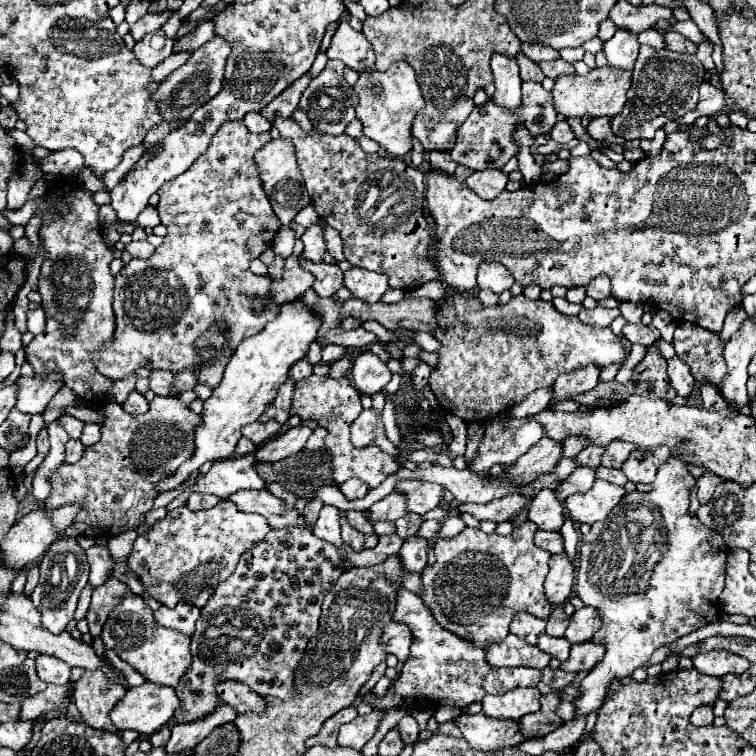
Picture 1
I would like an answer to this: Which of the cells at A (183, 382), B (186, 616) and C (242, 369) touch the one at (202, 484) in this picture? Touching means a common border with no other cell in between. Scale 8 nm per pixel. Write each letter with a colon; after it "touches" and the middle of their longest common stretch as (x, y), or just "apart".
A: apart
B: apart
C: touches (224, 458)

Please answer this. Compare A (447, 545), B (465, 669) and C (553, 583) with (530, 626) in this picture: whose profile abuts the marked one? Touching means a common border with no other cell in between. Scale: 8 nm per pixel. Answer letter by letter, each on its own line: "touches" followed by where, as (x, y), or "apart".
A: touches (527, 612)
B: apart
C: apart

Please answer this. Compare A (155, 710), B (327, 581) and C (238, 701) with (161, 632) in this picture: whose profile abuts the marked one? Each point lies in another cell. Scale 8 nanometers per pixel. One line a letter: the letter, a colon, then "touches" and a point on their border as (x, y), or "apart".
A: touches (160, 684)
B: touches (190, 662)
C: apart

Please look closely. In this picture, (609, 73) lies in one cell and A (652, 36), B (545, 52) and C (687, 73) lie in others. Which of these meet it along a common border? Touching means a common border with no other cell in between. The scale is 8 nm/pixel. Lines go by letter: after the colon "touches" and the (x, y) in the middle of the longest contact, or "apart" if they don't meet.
A: apart
B: apart
C: touches (626, 96)

